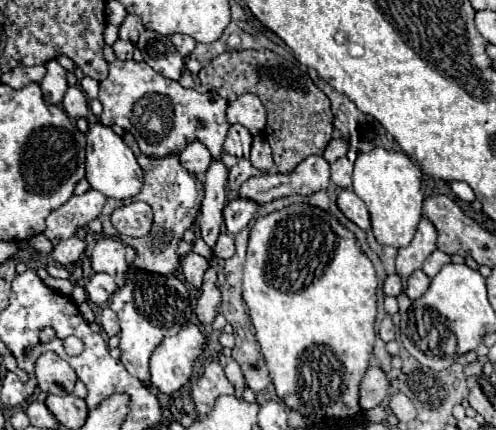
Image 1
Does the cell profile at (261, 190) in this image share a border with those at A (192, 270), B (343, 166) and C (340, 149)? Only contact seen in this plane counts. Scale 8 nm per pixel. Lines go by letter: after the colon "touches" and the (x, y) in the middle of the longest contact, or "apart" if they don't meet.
A: apart
B: touches (330, 173)
C: touches (326, 160)

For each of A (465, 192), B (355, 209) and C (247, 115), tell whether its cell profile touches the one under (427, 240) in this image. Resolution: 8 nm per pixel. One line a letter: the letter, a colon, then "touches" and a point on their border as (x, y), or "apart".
A: apart
B: apart
C: apart

